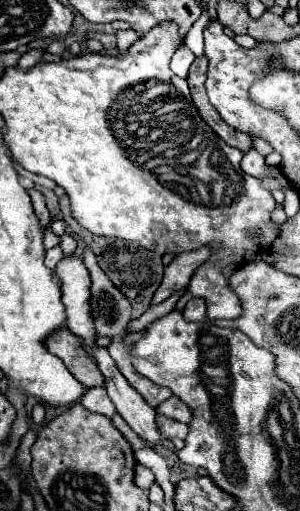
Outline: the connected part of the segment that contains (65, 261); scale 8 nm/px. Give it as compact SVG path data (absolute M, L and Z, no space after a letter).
M73 255L73 257L63 257L57 267L55 267L55 273L57 277L61 279L61 293L63 293L63 305L65 305L65 311L67 311L67 327L77 333L83 341L85 341L85 347L91 347L95 345L95 329L93 329L93 319L91 319L91 307L89 307L89 285L91 285L91 279L89 279L89 271L85 269L83 261Z

